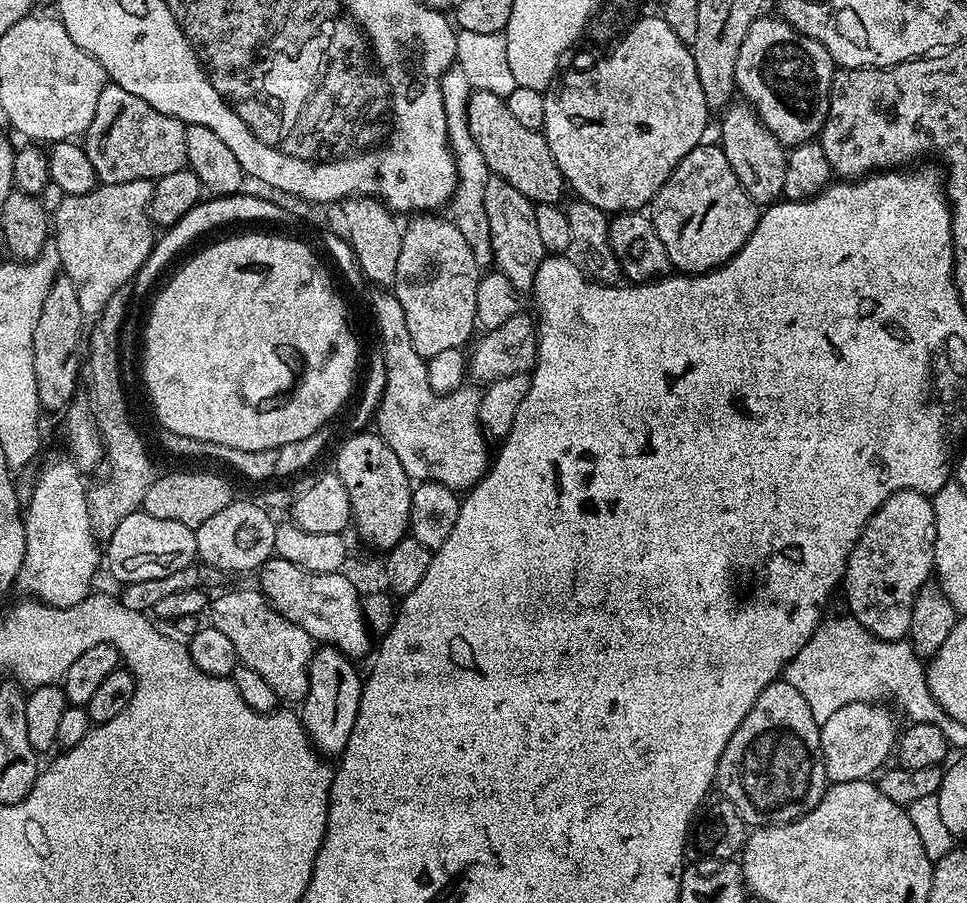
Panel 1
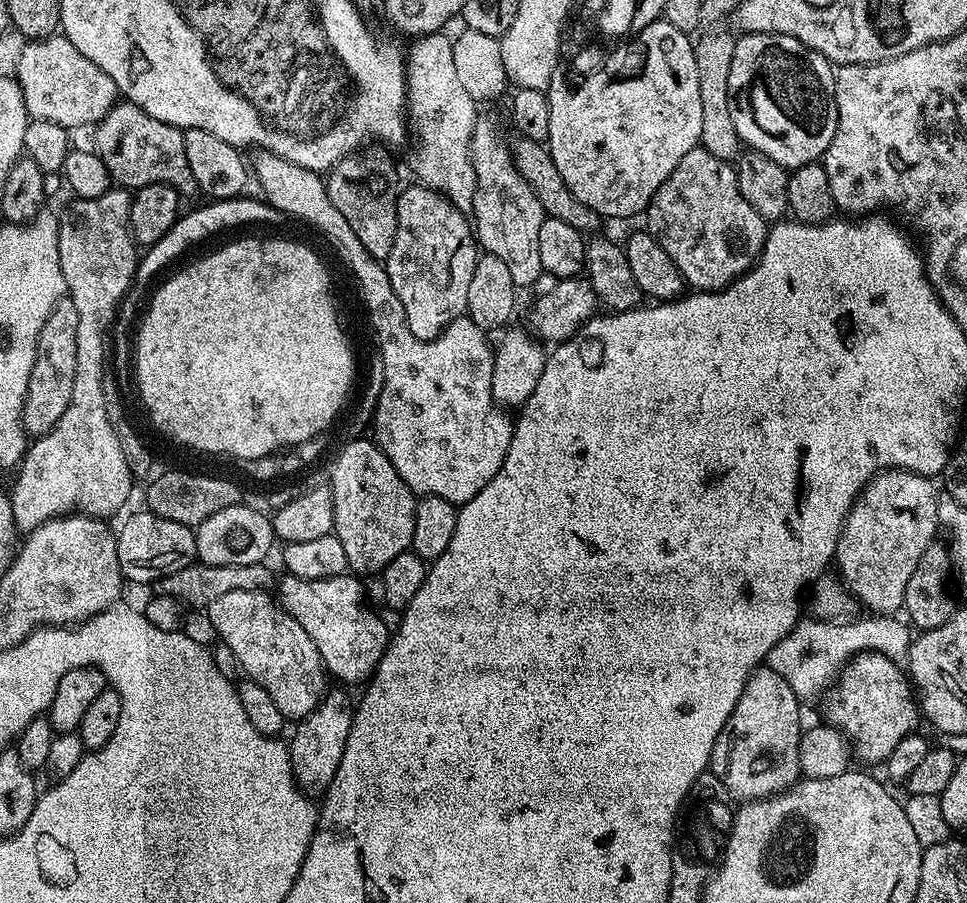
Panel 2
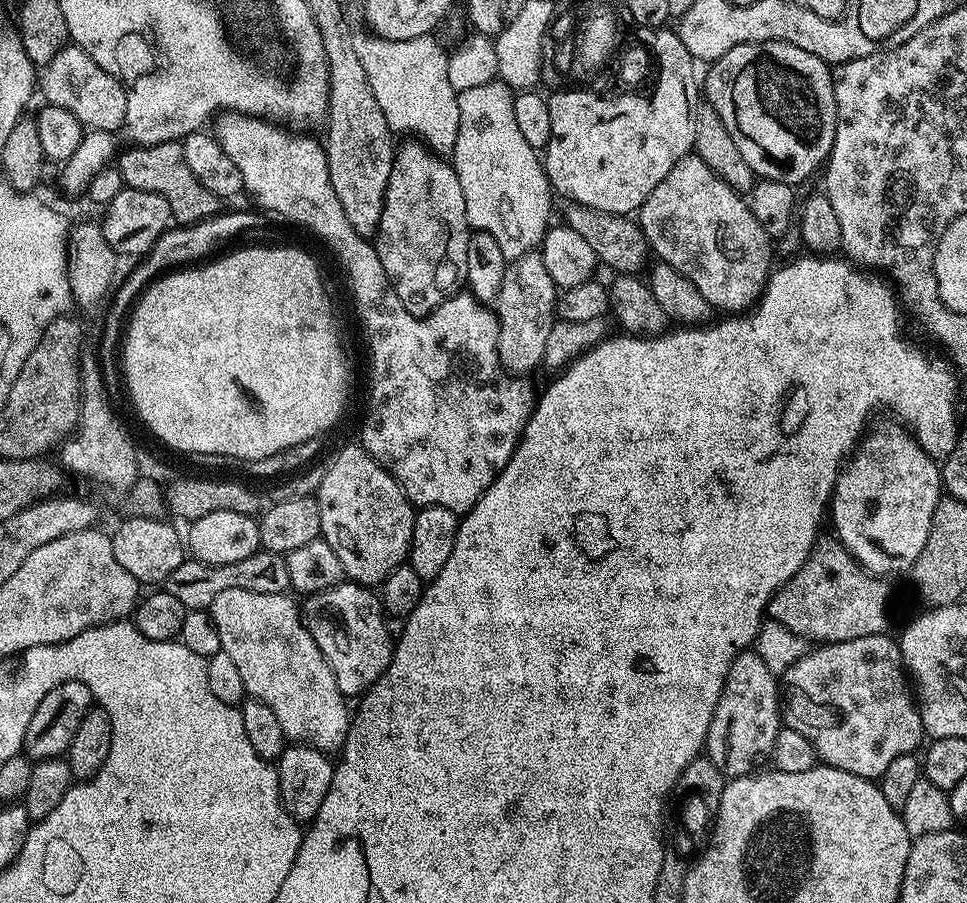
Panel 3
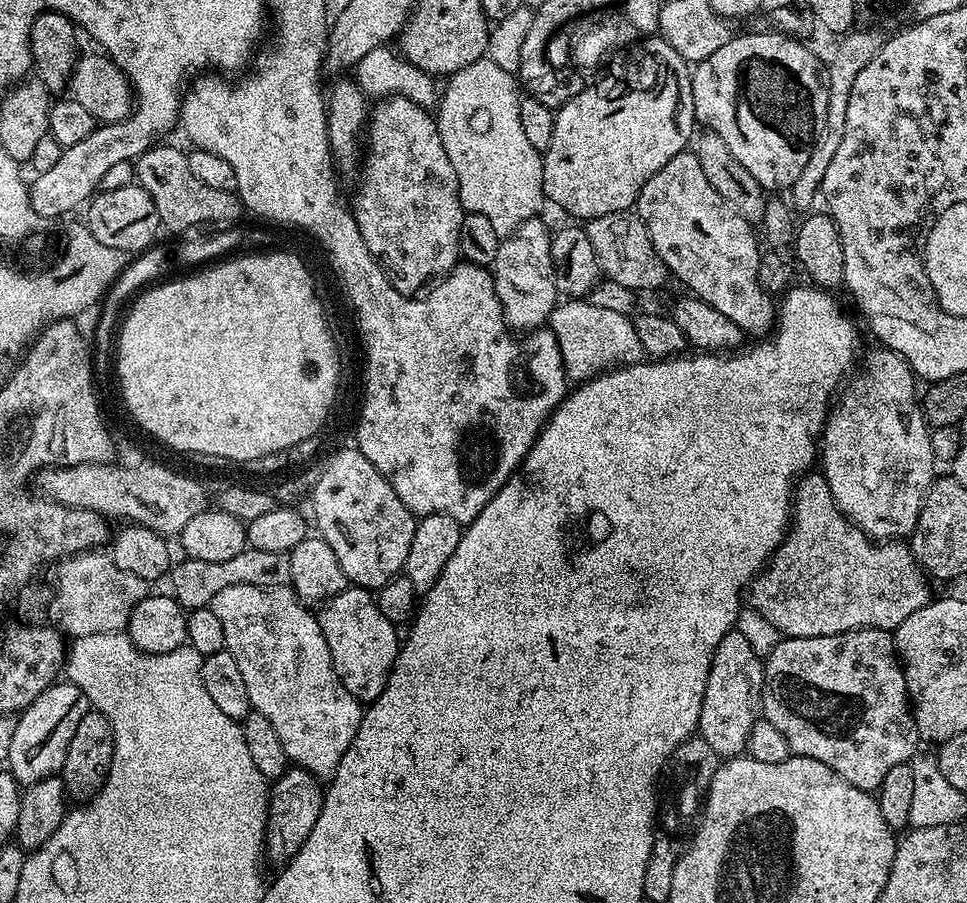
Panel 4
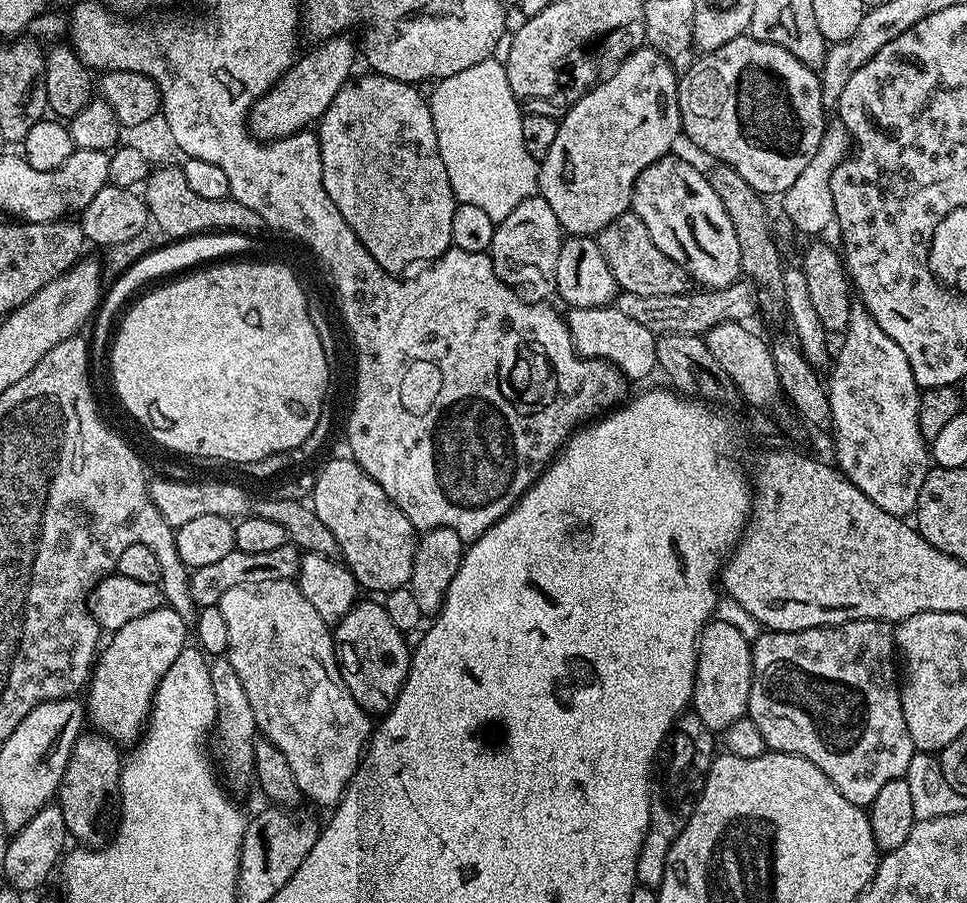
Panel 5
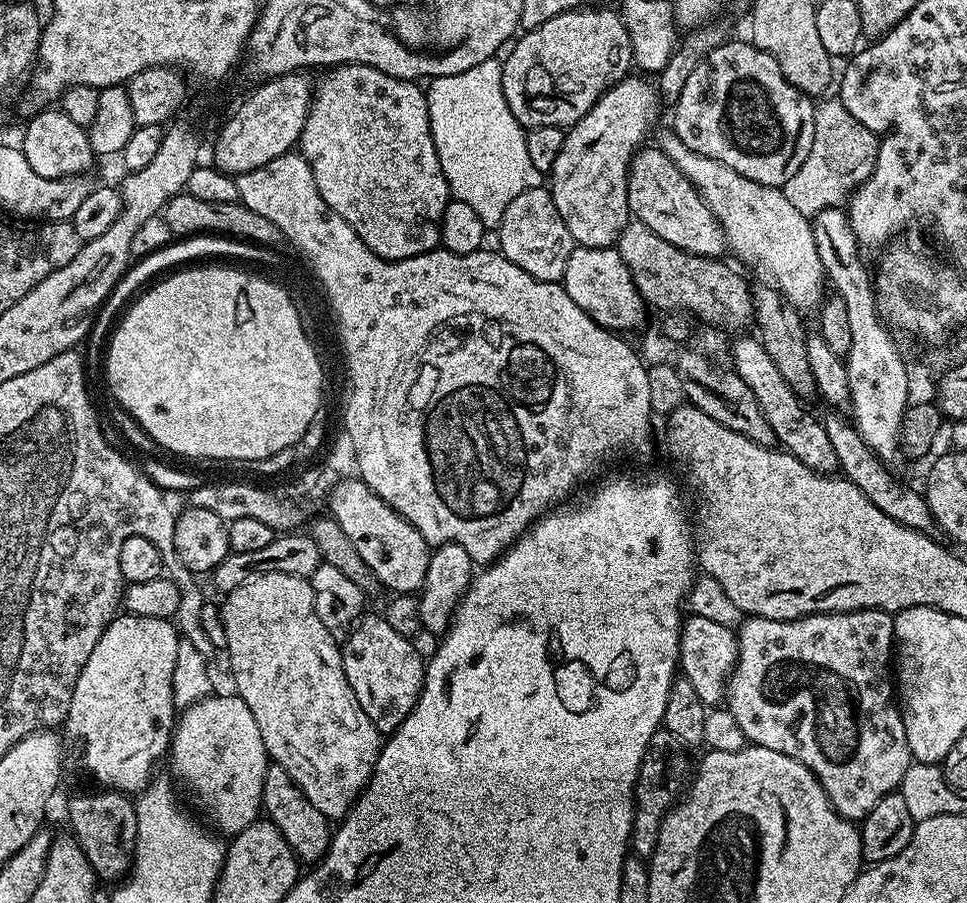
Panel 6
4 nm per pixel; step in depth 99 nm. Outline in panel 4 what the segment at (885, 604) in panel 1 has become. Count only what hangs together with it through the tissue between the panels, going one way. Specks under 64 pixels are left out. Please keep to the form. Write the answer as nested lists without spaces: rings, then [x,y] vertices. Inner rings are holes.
[[[876,346],[865,360],[863,357],[862,364],[865,364],[865,368],[861,367],[851,377],[852,385],[850,380],[843,389],[844,397],[842,392],[824,424],[822,447],[818,452],[822,464],[824,460],[822,475],[828,481],[836,505],[856,527],[877,542],[900,542],[915,533],[926,494],[938,476],[932,432],[928,421],[924,419],[924,409],[918,403],[917,377],[912,367],[897,352]]]

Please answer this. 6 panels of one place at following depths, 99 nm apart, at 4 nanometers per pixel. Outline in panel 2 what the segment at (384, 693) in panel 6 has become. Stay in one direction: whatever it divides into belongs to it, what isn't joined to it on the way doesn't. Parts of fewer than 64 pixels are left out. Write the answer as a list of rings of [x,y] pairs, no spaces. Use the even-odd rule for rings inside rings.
[[[287,574],[281,575],[281,577],[281,580],[280,577],[278,580],[278,588],[280,584],[278,603],[285,612],[290,614],[290,618],[294,618],[298,622],[298,626],[302,626],[302,630],[306,630],[306,634],[310,634],[310,642],[314,642],[327,675],[329,677],[337,676],[344,684],[361,683],[360,685],[363,685],[375,672],[388,645],[390,633],[383,625],[379,611],[376,608],[368,608],[367,602],[364,601],[364,588],[356,581],[359,579],[352,574],[321,580],[303,580]]]

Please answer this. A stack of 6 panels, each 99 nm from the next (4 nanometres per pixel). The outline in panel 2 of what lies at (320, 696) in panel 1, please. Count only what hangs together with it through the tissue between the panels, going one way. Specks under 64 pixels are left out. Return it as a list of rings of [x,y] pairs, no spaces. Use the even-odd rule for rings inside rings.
[[[328,690],[320,699],[319,706],[297,723],[300,725],[293,730],[292,740],[289,739],[287,745],[296,785],[304,789],[305,793],[323,794],[328,791],[330,782],[334,782],[334,774],[338,774],[338,766],[346,750],[353,711],[353,701],[348,701],[346,693]]]

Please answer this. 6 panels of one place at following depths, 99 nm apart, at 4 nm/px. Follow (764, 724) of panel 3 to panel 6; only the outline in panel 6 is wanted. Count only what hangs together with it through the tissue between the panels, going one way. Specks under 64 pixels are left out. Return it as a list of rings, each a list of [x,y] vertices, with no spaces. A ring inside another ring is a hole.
[[[689,615],[680,626],[679,671],[694,686],[698,698],[706,706],[720,706],[728,694],[728,680],[736,669],[738,658],[738,636],[731,627],[712,619]]]

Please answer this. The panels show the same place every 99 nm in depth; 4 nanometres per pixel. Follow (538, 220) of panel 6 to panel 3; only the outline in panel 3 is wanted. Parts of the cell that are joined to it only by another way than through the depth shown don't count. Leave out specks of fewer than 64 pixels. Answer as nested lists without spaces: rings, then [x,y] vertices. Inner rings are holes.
[[[529,254],[520,256],[518,259],[511,261],[505,270],[505,277],[502,278],[501,289],[498,290],[497,298],[494,303],[494,311],[497,320],[500,321],[498,326],[498,354],[500,355],[500,362],[504,365],[504,371],[509,374],[528,374],[524,372],[532,372],[536,367],[540,368],[544,363],[544,355],[546,354],[546,341],[549,340],[549,333],[554,321],[557,319],[556,302],[558,299],[558,289],[556,284],[550,278],[550,274],[546,270],[546,266],[542,262],[542,258],[538,254]]]

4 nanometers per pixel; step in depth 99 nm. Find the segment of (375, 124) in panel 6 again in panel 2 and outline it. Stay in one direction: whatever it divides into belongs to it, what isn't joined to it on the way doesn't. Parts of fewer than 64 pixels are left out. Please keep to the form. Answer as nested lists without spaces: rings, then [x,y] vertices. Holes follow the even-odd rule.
[[[419,186],[408,188],[399,193],[397,202],[397,234],[394,236],[394,246],[386,259],[390,286],[394,294],[398,294],[398,302],[402,302],[402,310],[406,314],[406,326],[410,334],[419,340],[433,340],[450,326],[459,316],[467,313],[467,294],[471,279],[474,278],[474,268],[478,257],[478,241],[474,235],[473,225],[469,217],[459,212],[448,201],[448,197],[436,191],[435,188]]]

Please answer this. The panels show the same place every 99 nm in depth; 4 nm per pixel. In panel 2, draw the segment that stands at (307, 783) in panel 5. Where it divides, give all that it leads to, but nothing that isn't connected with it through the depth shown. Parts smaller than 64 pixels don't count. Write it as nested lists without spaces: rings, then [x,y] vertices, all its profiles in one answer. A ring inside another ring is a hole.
[[[234,590],[230,594],[222,594],[222,598],[214,598],[214,602],[208,605],[206,613],[213,623],[219,643],[225,648],[234,650],[239,671],[247,679],[258,682],[262,690],[270,693],[278,710],[282,710],[285,718],[303,718],[312,713],[320,704],[326,691],[326,669],[320,661],[318,650],[314,642],[310,642],[310,634],[298,626],[294,618],[280,607],[275,599],[271,600],[268,592],[255,592],[254,590]]]

